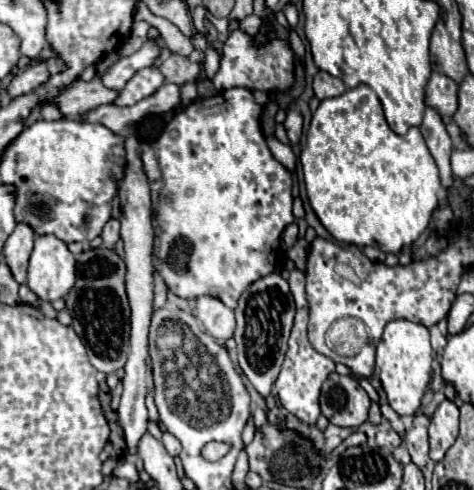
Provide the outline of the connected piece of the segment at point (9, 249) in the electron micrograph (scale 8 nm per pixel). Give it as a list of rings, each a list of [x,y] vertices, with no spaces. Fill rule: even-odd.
[[[18,223],[12,235],[4,243],[4,257],[18,283],[26,281],[28,259],[34,245],[34,231],[28,223]]]

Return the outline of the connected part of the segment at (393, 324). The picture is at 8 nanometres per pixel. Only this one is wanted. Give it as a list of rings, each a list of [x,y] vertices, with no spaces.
[[[406,319],[390,321],[376,347],[376,367],[378,367],[378,379],[382,383],[390,407],[400,417],[416,415],[432,375],[432,345],[428,329],[420,323],[412,323]]]

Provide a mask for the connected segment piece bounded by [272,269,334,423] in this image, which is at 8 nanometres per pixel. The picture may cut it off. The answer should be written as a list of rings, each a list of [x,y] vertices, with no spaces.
[[[294,269],[290,273],[290,291],[294,295],[294,303],[296,303],[296,321],[292,327],[292,335],[288,341],[288,353],[286,353],[286,361],[282,365],[282,371],[272,387],[272,393],[278,397],[278,405],[284,407],[288,413],[294,413],[296,417],[300,417],[306,423],[316,423],[318,415],[320,415],[320,387],[324,383],[324,379],[334,371],[334,361],[330,361],[326,355],[318,353],[308,337],[306,337],[306,325],[308,325],[308,301],[306,301],[306,291],[304,291],[304,281],[306,275],[300,269]]]

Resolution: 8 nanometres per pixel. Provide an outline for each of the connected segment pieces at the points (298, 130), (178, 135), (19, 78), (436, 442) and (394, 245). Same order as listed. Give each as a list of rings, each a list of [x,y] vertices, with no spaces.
[[[290,109],[288,115],[286,115],[286,121],[284,121],[284,127],[288,131],[288,139],[292,145],[296,145],[302,137],[302,115],[296,111],[296,109]]]
[[[228,89],[224,93],[218,93],[214,97],[208,99],[196,99],[192,101],[186,109],[182,109],[164,129],[164,133],[160,135],[160,139],[152,145],[148,145],[148,149],[142,151],[142,161],[144,161],[144,171],[148,175],[150,181],[150,189],[152,189],[152,199],[158,197],[156,201],[156,219],[160,225],[160,249],[154,255],[154,269],[158,273],[162,273],[168,289],[172,293],[176,293],[178,297],[184,299],[196,299],[200,295],[212,295],[216,299],[220,299],[224,305],[228,305],[230,309],[236,307],[238,297],[246,291],[248,285],[252,285],[256,279],[268,275],[274,271],[276,261],[278,261],[278,253],[280,253],[280,233],[284,231],[286,225],[294,223],[294,215],[292,215],[292,173],[286,171],[286,167],[282,167],[270,153],[264,135],[260,131],[260,115],[262,115],[262,105],[256,103],[252,91],[248,89]]]
[[[38,63],[34,67],[28,67],[22,73],[14,75],[8,85],[8,93],[10,93],[10,97],[20,97],[20,95],[32,93],[36,87],[44,85],[48,81],[48,77],[50,77],[50,71],[48,71],[46,63]]]
[[[442,401],[432,415],[430,427],[430,459],[440,461],[458,437],[458,407],[452,401]]]
[[[358,85],[354,89],[348,89],[340,97],[324,99],[320,103],[320,107],[316,109],[316,113],[312,117],[312,123],[310,123],[299,161],[303,170],[306,193],[308,193],[308,199],[310,199],[310,205],[314,209],[314,213],[318,215],[318,219],[322,221],[322,225],[334,235],[334,239],[338,239],[342,243],[352,243],[352,245],[358,245],[358,247],[370,245],[370,247],[382,249],[384,253],[398,253],[404,245],[410,245],[410,243],[414,243],[420,237],[420,233],[428,227],[428,221],[432,217],[432,211],[438,207],[438,191],[440,191],[442,185],[440,185],[436,161],[432,159],[432,155],[430,155],[430,151],[428,151],[426,143],[424,143],[424,137],[420,135],[420,131],[416,127],[412,127],[404,137],[402,135],[396,135],[388,127],[388,123],[384,119],[384,111],[382,111],[382,105],[380,105],[378,95],[368,85]]]

